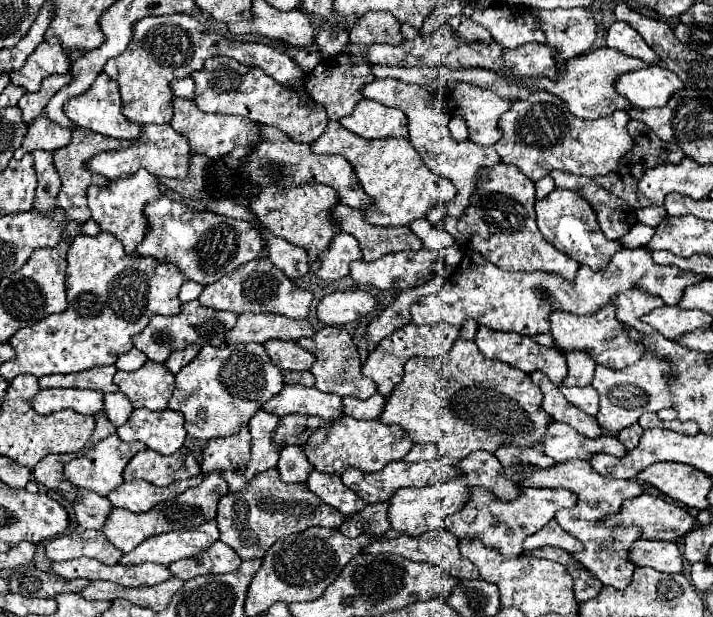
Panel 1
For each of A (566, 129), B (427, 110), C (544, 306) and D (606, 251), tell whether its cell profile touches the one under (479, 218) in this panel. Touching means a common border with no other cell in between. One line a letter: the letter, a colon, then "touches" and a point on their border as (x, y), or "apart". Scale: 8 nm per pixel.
A: touches (518, 170)
B: touches (472, 194)
C: touches (523, 271)
D: touches (548, 240)

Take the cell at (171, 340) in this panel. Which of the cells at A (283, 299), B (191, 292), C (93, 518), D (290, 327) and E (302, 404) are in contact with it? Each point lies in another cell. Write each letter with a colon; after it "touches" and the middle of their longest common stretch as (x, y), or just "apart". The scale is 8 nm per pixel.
A: touches (217, 309)
B: touches (189, 301)
C: apart
D: touches (230, 329)
E: apart

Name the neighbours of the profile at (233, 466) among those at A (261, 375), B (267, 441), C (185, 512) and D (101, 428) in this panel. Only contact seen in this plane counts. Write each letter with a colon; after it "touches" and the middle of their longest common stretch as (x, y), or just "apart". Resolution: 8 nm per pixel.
A: touches (226, 435)
B: touches (249, 452)
C: touches (221, 476)
D: apart

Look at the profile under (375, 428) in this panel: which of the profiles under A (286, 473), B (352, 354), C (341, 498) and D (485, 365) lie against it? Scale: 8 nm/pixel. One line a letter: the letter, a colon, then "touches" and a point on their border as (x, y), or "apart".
A: touches (306, 457)
B: apart
C: touches (326, 473)
D: touches (400, 426)

